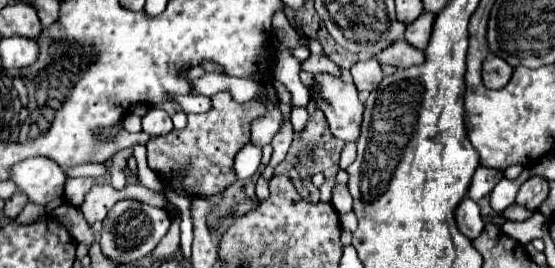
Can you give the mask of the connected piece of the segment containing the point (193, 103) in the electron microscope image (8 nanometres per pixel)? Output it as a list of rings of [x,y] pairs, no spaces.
[[[188,94],[182,98],[176,98],[176,102],[182,104],[184,112],[208,112],[212,108],[212,100],[208,96],[196,96],[196,94]]]

